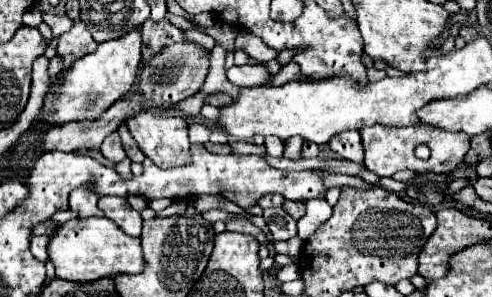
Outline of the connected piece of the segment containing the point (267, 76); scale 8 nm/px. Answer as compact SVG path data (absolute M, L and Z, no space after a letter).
M258 63L258 65L244 65L244 67L230 67L226 71L228 81L238 85L238 87L256 87L256 85L266 85L272 81L272 73Z

